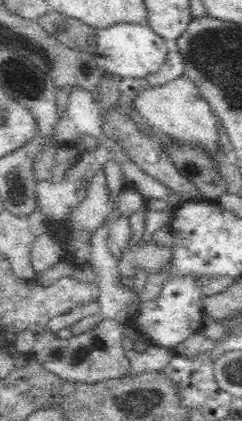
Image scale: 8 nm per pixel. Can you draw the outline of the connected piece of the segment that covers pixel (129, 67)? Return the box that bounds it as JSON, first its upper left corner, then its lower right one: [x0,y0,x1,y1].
[94,24,174,78]

